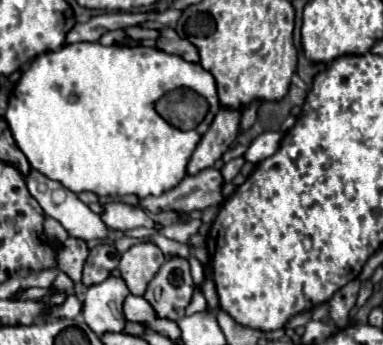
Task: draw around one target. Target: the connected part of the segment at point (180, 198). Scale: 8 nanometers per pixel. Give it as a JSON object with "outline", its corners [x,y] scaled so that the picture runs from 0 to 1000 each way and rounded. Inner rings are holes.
{"outline":[[[538,487],[512,510],[486,510],[460,545],[423,568],[386,568],[366,586],[376,609],[413,614],[413,609],[533,609],[543,597],[580,591],[580,504],[564,487]]]}

